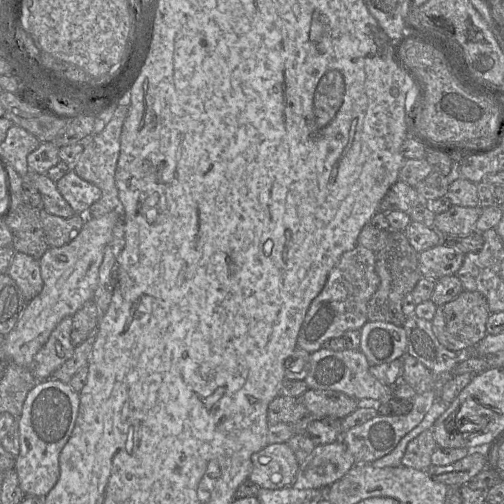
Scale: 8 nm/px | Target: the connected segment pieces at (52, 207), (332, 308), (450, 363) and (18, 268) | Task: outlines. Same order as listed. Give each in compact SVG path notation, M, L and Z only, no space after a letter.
M29 170L23 179L24 182L29 182L40 193L43 210L61 218L70 218L75 214L72 207L59 193L56 183L46 174L38 174Z
M363 246L345 252L329 272L322 291L311 302L297 338L297 348L314 353L330 339L343 337L348 330L360 330L368 321L367 306L379 287L375 269L376 253Z
M415 313L406 317L403 327L407 335L407 354L420 361L438 379L444 381L449 379L449 373L461 360L461 354L445 348L437 339L432 322L419 318Z
M15 252L7 274L18 285L27 302L35 298L43 288L39 260L27 254Z

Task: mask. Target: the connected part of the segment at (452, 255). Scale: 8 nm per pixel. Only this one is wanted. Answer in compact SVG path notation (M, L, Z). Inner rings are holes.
M446 244L429 248L419 253L422 277L434 281L449 275L456 275L463 264L465 254Z

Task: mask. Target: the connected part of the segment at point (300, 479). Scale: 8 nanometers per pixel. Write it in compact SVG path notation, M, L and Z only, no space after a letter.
M342 440L318 445L300 464L292 486L297 489L328 488L355 464L353 455Z

